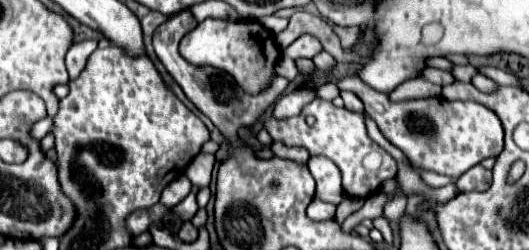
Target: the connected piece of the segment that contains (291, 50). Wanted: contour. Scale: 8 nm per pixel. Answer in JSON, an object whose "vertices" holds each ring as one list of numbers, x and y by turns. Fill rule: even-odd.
{"vertices":[[304,35,304,37,298,37,284,53,290,57,290,59,300,59,300,57,308,57,312,59,316,53,322,51,322,45,316,37,312,35]]}

